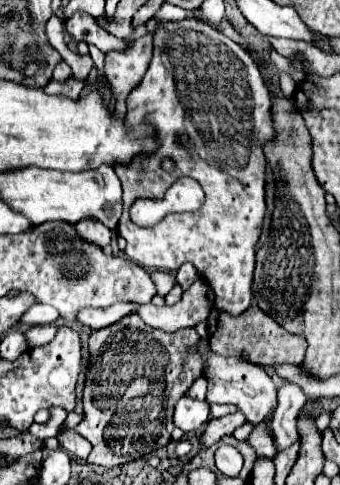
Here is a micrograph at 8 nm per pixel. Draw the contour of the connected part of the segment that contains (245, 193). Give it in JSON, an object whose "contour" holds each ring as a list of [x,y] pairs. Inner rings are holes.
{"contour":[[[182,19],[182,21],[176,21],[176,23],[162,23],[162,25],[156,29],[156,33],[154,33],[154,57],[152,57],[152,61],[150,61],[150,67],[148,67],[144,79],[130,91],[130,95],[128,95],[128,99],[126,99],[126,105],[128,105],[128,113],[126,113],[126,121],[124,121],[126,127],[152,125],[152,127],[156,129],[154,135],[156,135],[158,149],[156,149],[152,155],[144,157],[144,159],[134,159],[130,165],[124,165],[124,167],[122,167],[122,165],[116,165],[116,167],[114,167],[116,175],[118,175],[120,181],[122,181],[122,189],[124,189],[124,211],[122,211],[122,217],[120,217],[120,223],[118,223],[118,235],[122,235],[122,237],[126,239],[126,243],[128,243],[126,249],[124,249],[124,253],[126,253],[134,263],[140,263],[144,269],[178,271],[178,267],[184,265],[186,261],[194,263],[194,267],[196,267],[198,273],[200,273],[200,277],[206,279],[206,283],[208,283],[208,285],[214,289],[214,293],[216,293],[214,305],[216,305],[218,309],[224,309],[224,311],[232,313],[232,315],[240,315],[242,311],[246,311],[246,309],[252,305],[252,273],[254,273],[256,243],[258,243],[258,239],[260,239],[260,235],[262,235],[262,223],[264,223],[264,215],[266,215],[266,165],[268,165],[268,163],[266,163],[264,147],[266,147],[266,143],[270,143],[270,141],[274,139],[274,135],[276,135],[274,123],[272,123],[272,115],[270,115],[272,99],[270,99],[270,91],[268,91],[268,87],[266,87],[266,81],[264,81],[262,73],[260,73],[258,63],[254,61],[254,57],[250,55],[248,49],[244,49],[242,45],[238,45],[236,41],[232,41],[230,37],[226,37],[226,35],[224,35],[222,31],[218,31],[216,27],[210,27],[208,23],[202,23],[202,21],[196,21],[196,19]],[[164,157],[174,159],[174,163],[176,163],[176,171],[174,171],[174,173],[164,173],[164,171],[162,171],[160,163],[162,163]],[[184,175],[196,179],[196,181],[202,185],[204,193],[206,193],[206,201],[204,201],[204,205],[202,205],[196,213],[194,213],[194,211],[192,211],[192,213],[168,213],[160,223],[156,223],[154,227],[148,227],[148,229],[146,229],[146,227],[138,227],[138,225],[134,225],[134,223],[130,221],[128,209],[130,209],[130,205],[132,205],[134,199],[138,199],[138,197],[162,199],[164,193],[168,191],[168,187],[170,187],[174,181],[178,181],[180,177],[184,177]]]}

